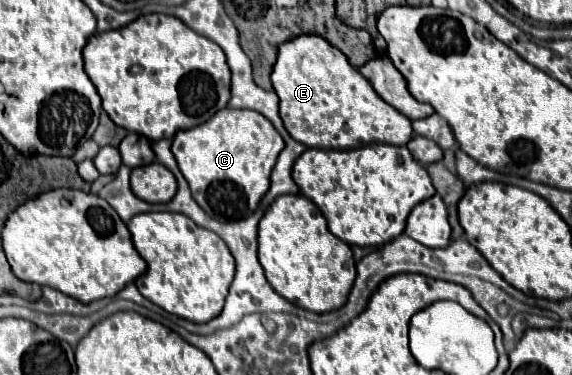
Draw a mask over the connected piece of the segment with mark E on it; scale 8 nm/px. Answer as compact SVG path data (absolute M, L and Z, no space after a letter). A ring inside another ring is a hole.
M299 35L279 45L271 81L279 95L279 115L285 129L305 147L357 149L369 143L405 145L413 137L411 121L389 107L337 47L317 35Z

